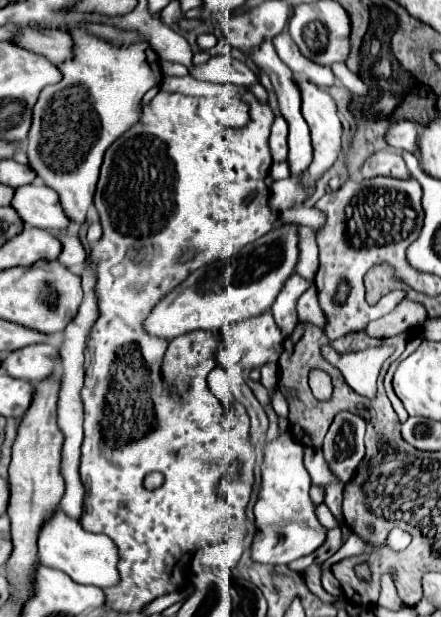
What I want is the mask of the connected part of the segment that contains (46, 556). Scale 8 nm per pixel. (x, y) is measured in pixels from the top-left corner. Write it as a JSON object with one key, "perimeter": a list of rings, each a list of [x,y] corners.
{"perimeter":[[[58,510],[40,530],[38,560],[44,566],[52,566],[54,570],[68,574],[74,582],[92,584],[102,590],[106,590],[108,586],[116,586],[116,582],[120,582],[120,574],[118,574],[120,556],[116,544],[104,534],[86,532],[76,520],[68,518],[62,510]]]}

